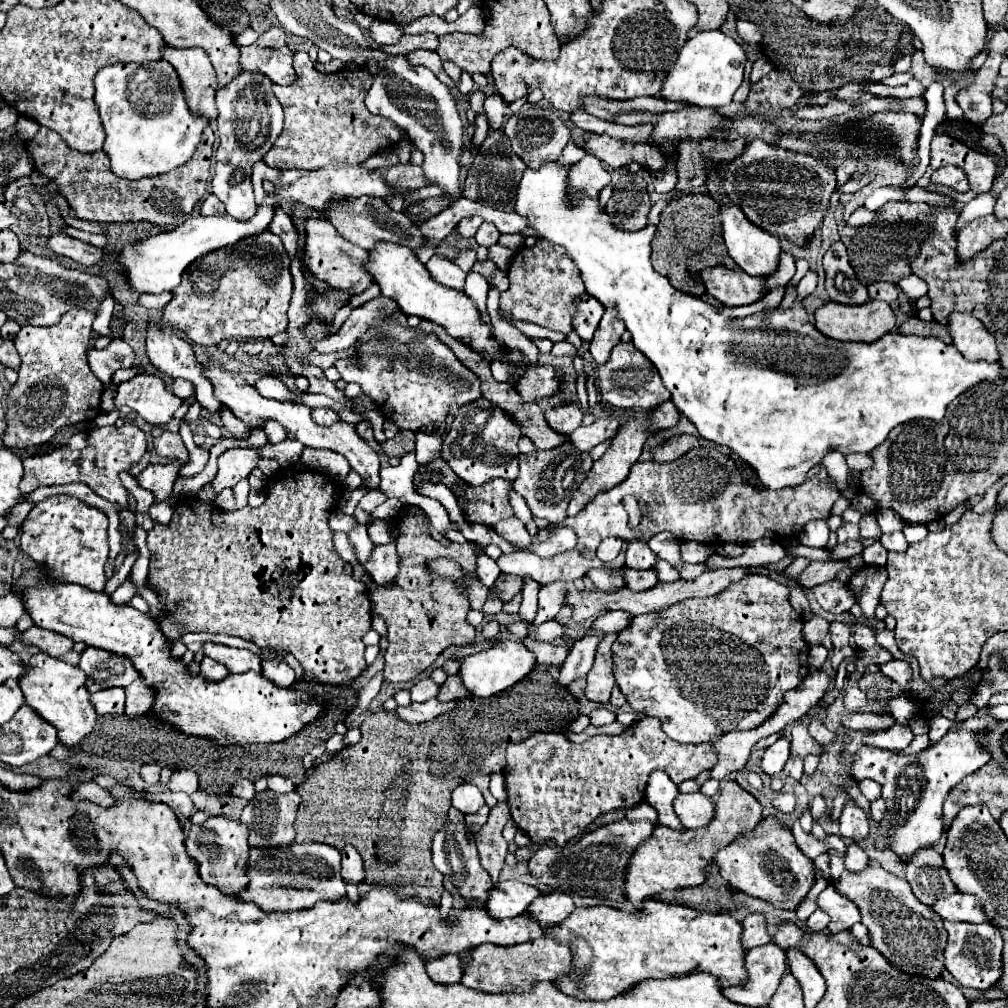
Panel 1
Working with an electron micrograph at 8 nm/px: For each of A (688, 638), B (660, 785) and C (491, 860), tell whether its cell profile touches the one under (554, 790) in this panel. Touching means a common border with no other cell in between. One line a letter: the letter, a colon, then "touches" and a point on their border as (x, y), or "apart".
A: touches (670, 736)
B: touches (649, 775)
C: touches (508, 809)

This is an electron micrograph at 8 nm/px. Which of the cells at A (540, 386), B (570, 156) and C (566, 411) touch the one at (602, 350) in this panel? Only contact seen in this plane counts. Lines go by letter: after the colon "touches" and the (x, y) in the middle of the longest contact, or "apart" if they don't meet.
A: apart
B: apart
C: apart

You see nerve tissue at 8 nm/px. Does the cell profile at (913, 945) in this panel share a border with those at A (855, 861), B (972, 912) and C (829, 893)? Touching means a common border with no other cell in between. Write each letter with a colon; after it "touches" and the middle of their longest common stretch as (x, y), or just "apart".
A: touches (859, 871)
B: touches (936, 913)
C: touches (849, 900)

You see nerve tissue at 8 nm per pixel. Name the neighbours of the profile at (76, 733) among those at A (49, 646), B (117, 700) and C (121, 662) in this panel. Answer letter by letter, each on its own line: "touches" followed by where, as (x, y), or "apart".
A: touches (49, 654)
B: touches (92, 704)
C: touches (86, 680)

